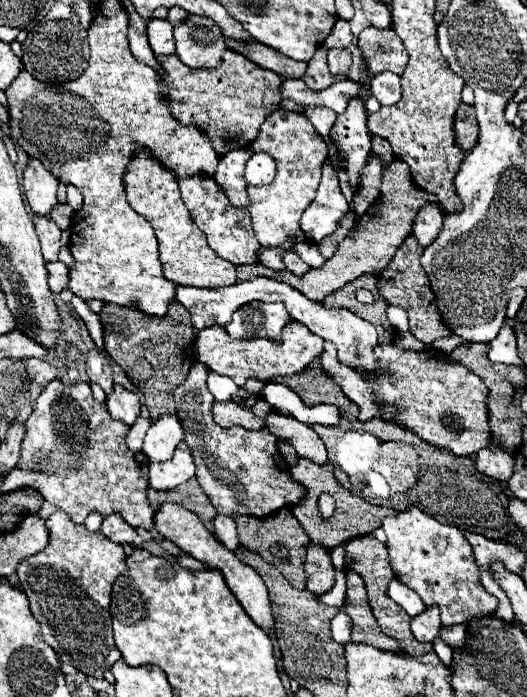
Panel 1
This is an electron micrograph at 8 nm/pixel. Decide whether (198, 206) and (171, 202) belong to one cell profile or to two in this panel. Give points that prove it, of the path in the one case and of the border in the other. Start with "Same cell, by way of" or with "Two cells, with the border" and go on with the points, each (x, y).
Two cells, with the border (178, 179), (181, 198), (183, 198), (185, 206), (189, 209), (195, 224), (207, 236), (209, 248), (236, 267)

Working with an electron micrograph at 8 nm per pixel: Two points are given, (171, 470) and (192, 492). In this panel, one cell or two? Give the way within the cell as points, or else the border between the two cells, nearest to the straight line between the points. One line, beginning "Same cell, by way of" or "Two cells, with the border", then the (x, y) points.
Two cells, with the border (150, 487), (160, 491), (172, 490), (195, 477)

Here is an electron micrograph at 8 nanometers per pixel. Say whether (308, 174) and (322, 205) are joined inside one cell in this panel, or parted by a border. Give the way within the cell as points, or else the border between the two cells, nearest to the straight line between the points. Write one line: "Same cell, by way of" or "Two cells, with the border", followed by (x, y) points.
Two cells, with the border (307, 241), (305, 233), (301, 230), (300, 221), (306, 209), (317, 197), (322, 176), (322, 165), (329, 160)

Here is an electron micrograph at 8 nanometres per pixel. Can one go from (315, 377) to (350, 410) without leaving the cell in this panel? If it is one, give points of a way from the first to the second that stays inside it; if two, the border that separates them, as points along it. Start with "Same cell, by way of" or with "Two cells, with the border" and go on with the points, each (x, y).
Same cell, by way of (333, 391)

